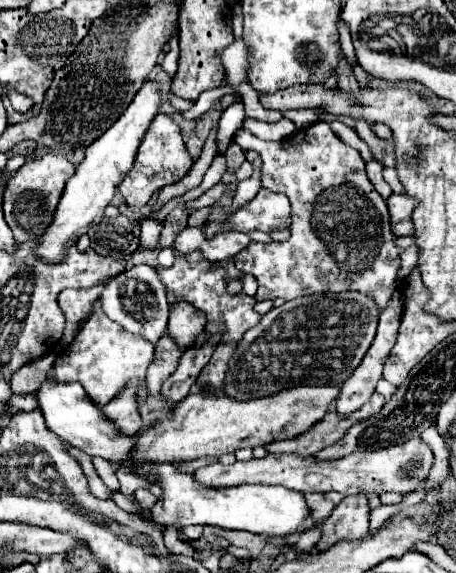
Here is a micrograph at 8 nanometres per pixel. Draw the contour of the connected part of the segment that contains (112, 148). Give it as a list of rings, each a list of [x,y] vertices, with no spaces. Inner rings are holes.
[[[146,80],[142,88],[136,92],[134,100],[126,108],[126,112],[98,138],[86,148],[86,158],[84,162],[76,168],[76,174],[66,182],[64,194],[60,198],[60,204],[54,214],[54,222],[50,228],[42,234],[40,246],[38,246],[38,256],[46,262],[60,262],[66,256],[66,248],[74,244],[82,234],[88,232],[88,228],[94,222],[100,222],[104,216],[104,208],[110,204],[118,184],[122,178],[130,172],[130,166],[134,164],[138,146],[150,128],[152,120],[158,114],[158,108],[162,104],[160,98],[160,82],[156,80]]]

